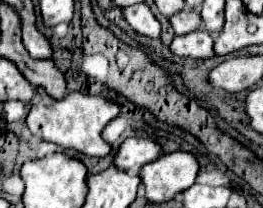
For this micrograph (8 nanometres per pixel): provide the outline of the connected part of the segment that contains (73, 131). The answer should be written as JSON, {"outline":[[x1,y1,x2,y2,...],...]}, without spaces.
{"outline":[[37,89,37,99,31,101,31,111,27,115,27,127,33,135,41,133,45,141,57,143,65,149,75,149,91,157,107,157,113,151,113,147,103,139,101,131,119,113,121,113,121,105,103,95,77,91,77,93,69,93,69,97,65,99,53,99,43,89]]}

